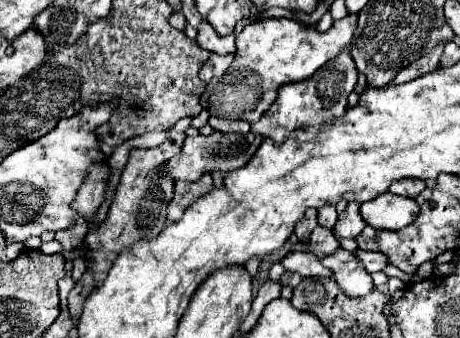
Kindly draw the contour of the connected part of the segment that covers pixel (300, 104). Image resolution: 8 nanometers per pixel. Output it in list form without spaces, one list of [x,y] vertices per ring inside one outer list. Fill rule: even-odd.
[[[349,50],[339,52],[335,60],[329,60],[327,64],[323,64],[311,78],[293,82],[293,84],[283,84],[273,102],[275,106],[269,112],[265,112],[255,124],[251,124],[251,132],[267,136],[275,144],[281,144],[293,130],[329,120],[329,116],[325,112],[331,112],[331,116],[341,116],[347,110],[347,96],[355,88],[357,78],[359,78],[359,72],[353,64]],[[323,98],[331,98],[331,104],[323,102]]]

